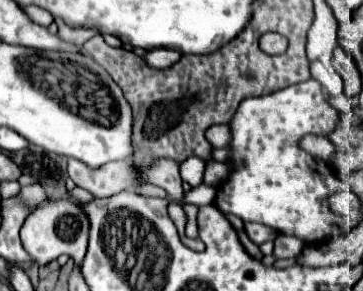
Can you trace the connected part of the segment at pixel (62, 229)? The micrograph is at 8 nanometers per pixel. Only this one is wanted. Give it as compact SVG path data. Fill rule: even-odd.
M59 199L49 201L35 209L21 227L21 243L35 265L45 267L61 255L71 255L76 265L81 265L85 251L87 251L87 235L89 235L89 221L85 213L79 209L79 203L73 199Z

